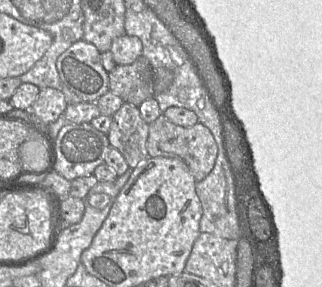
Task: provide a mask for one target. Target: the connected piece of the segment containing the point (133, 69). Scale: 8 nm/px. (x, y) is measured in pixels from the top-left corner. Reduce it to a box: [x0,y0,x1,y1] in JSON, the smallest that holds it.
[109,56,154,107]

